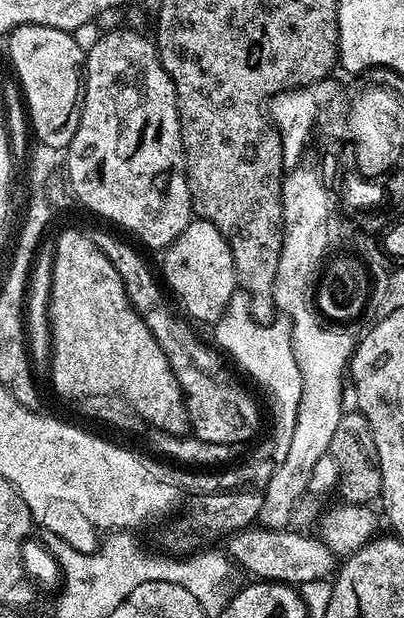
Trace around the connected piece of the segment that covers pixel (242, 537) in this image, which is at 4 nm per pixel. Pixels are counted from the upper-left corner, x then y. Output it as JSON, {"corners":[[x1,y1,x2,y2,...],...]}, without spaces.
{"corners":[[252,527,233,533,225,541,225,552,236,566,248,569,252,578,264,581,282,581,284,585,298,587,310,580,321,580,336,568,337,558,318,536,306,537,286,529]]}

